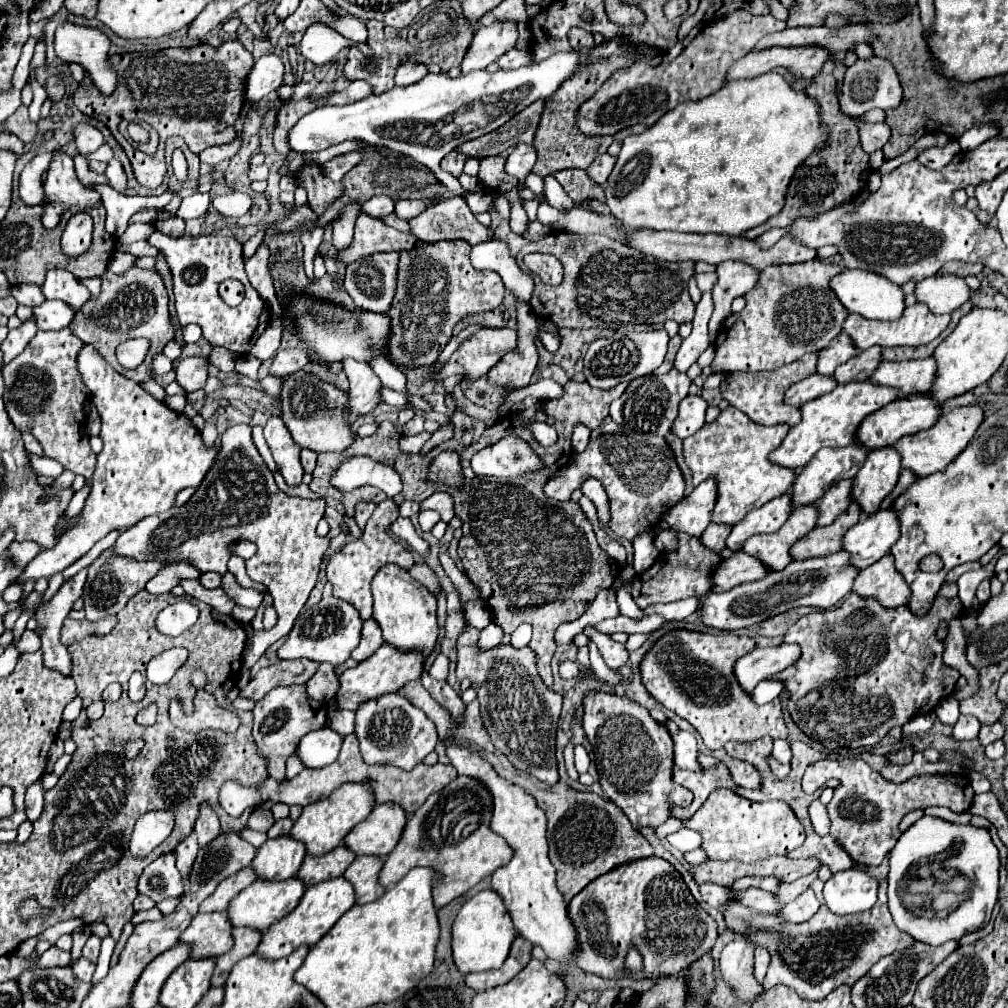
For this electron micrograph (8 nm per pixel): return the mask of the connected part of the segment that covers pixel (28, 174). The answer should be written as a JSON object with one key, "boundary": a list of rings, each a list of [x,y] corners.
{"boundary":[[[51,152],[36,154],[32,162],[26,164],[26,168],[20,174],[20,198],[26,204],[32,206],[44,206],[44,186],[42,186],[42,174],[48,170],[48,164],[52,159]]]}

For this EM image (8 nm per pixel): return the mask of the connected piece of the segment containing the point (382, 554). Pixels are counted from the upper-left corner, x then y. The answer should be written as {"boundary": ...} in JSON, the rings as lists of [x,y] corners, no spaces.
{"boundary":[[[384,500],[378,504],[378,508],[374,510],[372,518],[368,520],[366,528],[364,528],[364,534],[360,540],[352,540],[348,542],[340,552],[336,552],[328,566],[326,566],[326,576],[334,588],[334,596],[344,600],[344,602],[350,602],[362,616],[362,620],[368,620],[372,618],[372,594],[370,594],[370,580],[372,576],[384,566],[384,564],[390,564],[390,562],[396,562],[400,564],[402,568],[412,568],[414,564],[414,558],[408,550],[404,550],[402,544],[398,544],[394,538],[390,538],[386,534],[386,530],[390,528],[390,524],[400,516],[398,512],[398,504],[394,500]]]}

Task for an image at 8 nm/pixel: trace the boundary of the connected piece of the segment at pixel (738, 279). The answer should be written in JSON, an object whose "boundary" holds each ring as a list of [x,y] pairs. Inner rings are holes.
{"boundary":[[[726,260],[726,262],[718,264],[716,274],[718,274],[718,282],[712,288],[714,312],[712,312],[712,318],[708,324],[712,340],[716,338],[718,326],[728,316],[728,308],[730,308],[732,300],[736,296],[744,296],[746,292],[750,292],[758,284],[758,278],[760,278],[760,274],[758,274],[758,270],[754,270],[754,266],[736,262],[736,260]]]}

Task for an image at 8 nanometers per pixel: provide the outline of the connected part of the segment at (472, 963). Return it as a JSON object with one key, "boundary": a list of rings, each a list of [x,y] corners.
{"boundary":[[[482,890],[474,894],[460,908],[454,924],[452,924],[452,956],[462,974],[482,972],[500,968],[508,958],[510,946],[516,938],[516,930],[512,918],[502,902],[502,898],[494,890]]]}

